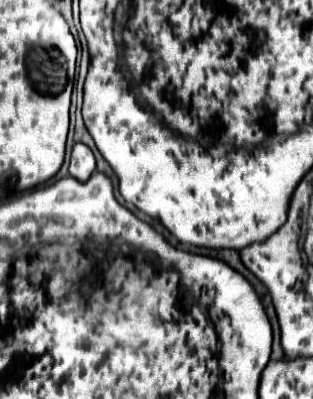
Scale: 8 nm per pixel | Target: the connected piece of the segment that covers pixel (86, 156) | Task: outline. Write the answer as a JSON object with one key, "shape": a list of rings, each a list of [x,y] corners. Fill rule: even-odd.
{"shape":[[[75,144],[71,152],[69,174],[77,180],[87,180],[95,170],[95,156],[85,144]]]}

